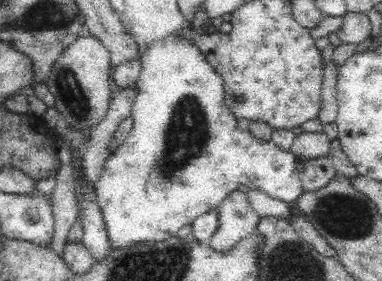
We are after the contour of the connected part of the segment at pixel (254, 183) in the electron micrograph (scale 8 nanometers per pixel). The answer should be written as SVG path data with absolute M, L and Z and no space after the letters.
M177 34L167 35L163 38L157 38L149 46L145 46L140 59L141 70L139 78L133 87L135 87L136 95L134 96L131 117L133 119L132 130L129 136L123 140L117 150L112 152L105 160L104 169L100 174L100 178L95 183L95 193L97 193L97 203L107 227L107 237L109 237L110 249L113 247L129 247L135 243L141 242L155 242L162 241L163 239L176 235L180 228L185 224L191 224L198 216L207 214L212 210L217 210L218 206L223 202L223 199L237 191L239 184L245 184L250 189L259 189L266 192L271 198L283 200L283 202L295 202L303 193L303 185L296 167L297 156L293 151L286 151L273 141L263 141L258 139L247 130L239 130L237 128L237 120L235 115L231 113L229 106L225 105L225 91L224 91L224 78L209 65L209 61L205 61L205 54L203 51L193 43L193 37L177 37Z

